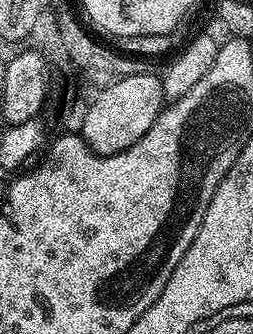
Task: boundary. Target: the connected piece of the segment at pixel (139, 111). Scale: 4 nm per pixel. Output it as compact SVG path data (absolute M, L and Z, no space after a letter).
M152 72L139 76L123 76L115 84L100 87L96 91L93 103L85 106L85 119L81 121L79 133L90 150L101 156L111 156L123 152L135 145L151 128L151 124L161 114L166 103L165 84Z

